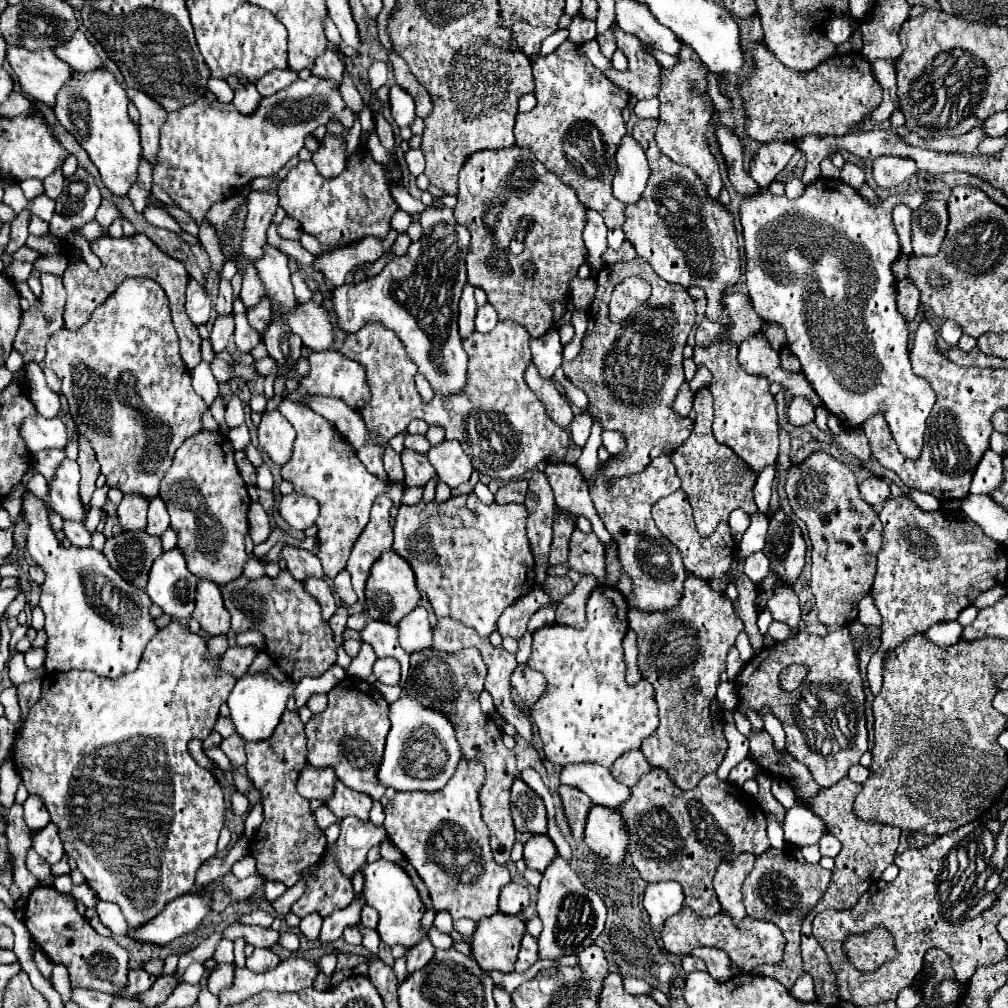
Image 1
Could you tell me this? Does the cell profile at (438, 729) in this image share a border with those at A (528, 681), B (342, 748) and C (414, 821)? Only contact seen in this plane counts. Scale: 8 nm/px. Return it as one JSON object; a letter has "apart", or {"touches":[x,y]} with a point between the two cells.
{"A":"apart","B":{"touches":[384,748]},"C":{"touches":[434,790]}}

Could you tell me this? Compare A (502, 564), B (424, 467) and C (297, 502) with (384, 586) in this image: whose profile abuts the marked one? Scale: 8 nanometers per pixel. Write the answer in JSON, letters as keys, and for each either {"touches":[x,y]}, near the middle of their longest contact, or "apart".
{"A":{"touches":[410,567]},"B":"apart","C":"apart"}

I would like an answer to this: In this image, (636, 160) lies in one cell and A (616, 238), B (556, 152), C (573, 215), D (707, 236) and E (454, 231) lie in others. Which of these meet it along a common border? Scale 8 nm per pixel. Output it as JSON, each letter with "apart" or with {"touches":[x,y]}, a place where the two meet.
{"A":"apart","B":{"touches":[615,173]},"C":"apart","D":{"touches":[648,167]},"E":"apart"}

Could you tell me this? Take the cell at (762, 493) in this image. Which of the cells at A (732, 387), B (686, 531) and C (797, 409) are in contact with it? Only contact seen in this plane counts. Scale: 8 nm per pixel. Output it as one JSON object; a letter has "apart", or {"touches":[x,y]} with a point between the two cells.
{"A":{"touches":[765,467]},"B":"apart","C":"apart"}

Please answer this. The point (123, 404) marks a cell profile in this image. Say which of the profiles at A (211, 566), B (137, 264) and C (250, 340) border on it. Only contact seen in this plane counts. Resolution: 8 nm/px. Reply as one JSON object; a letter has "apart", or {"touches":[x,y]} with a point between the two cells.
{"A":{"touches":[172,458]},"B":{"touches":[169,310]},"C":"apart"}

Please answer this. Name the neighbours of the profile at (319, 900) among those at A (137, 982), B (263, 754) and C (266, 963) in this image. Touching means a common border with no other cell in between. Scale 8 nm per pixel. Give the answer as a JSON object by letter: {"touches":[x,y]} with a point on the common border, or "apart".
{"A":"apart","B":{"touches":[319,858]},"C":"apart"}

